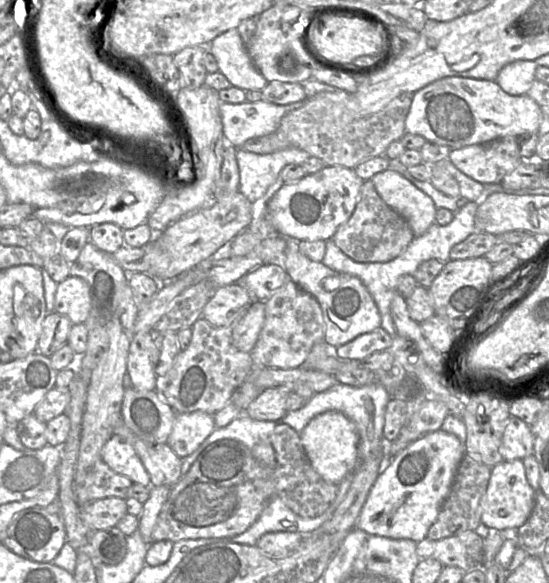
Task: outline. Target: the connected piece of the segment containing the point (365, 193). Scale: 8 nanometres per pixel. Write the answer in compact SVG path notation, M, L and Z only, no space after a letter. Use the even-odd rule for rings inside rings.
M370 179L363 182L354 212L336 230L332 240L354 261L371 263L395 259L406 250L414 237L408 222L382 200Z

